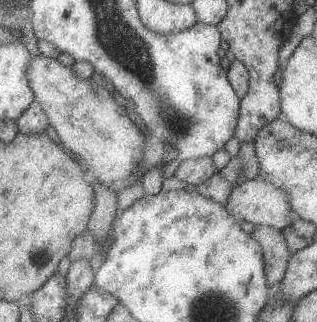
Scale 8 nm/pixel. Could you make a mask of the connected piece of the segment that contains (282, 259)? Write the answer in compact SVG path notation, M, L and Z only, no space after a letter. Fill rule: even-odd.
M255 225L254 231L251 233L251 236L263 249L265 272L270 286L279 284L283 280L292 255L281 231L267 225Z

